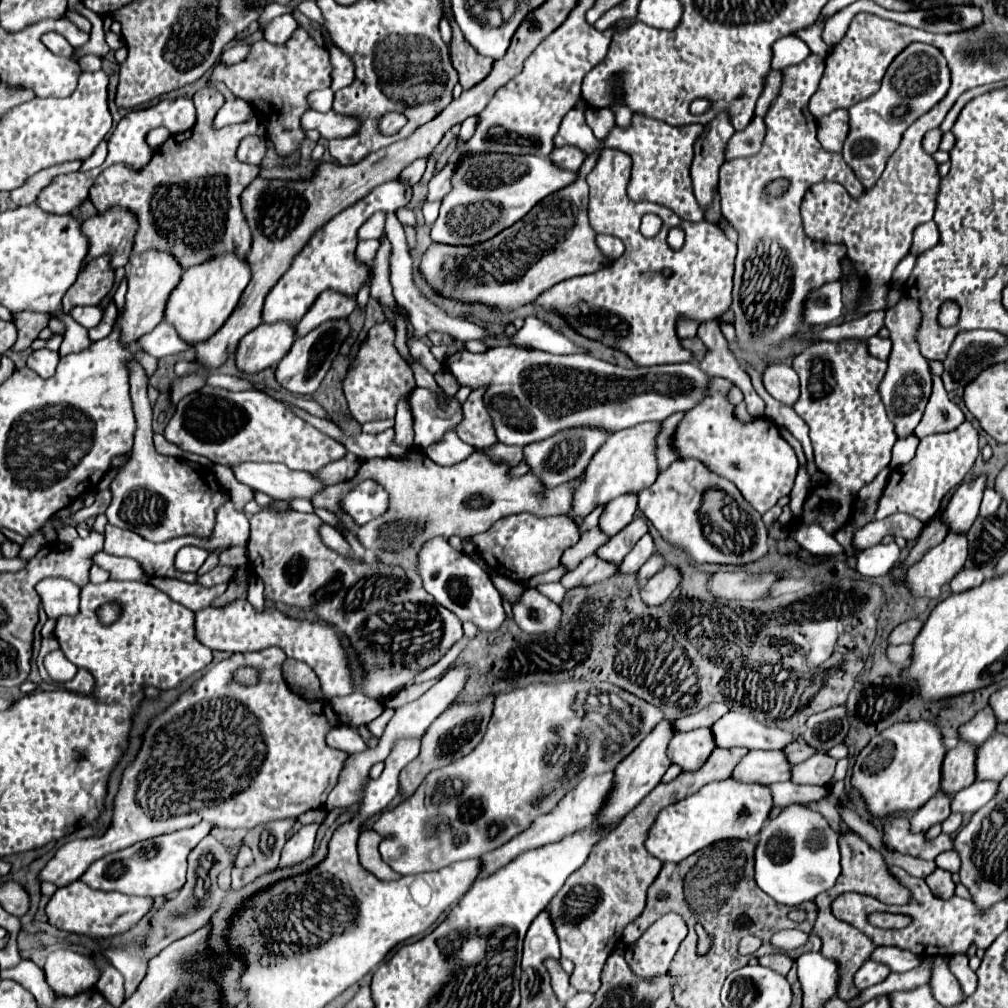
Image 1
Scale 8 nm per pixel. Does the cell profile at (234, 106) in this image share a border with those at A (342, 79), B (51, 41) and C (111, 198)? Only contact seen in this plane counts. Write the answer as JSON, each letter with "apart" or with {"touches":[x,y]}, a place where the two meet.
{"A":"apart","B":"apart","C":{"touches":[228,124]}}

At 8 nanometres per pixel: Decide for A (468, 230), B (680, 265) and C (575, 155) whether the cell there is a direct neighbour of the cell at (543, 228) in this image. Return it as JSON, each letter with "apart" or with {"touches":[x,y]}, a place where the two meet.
{"A":{"touches":[508,226]},"B":{"touches":[588,194]},"C":{"touches":[582,164]}}

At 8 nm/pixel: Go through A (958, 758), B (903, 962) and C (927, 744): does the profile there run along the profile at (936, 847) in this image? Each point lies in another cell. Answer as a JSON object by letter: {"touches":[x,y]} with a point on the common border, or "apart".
{"A":"apart","B":"apart","C":{"touches":[894,813]}}

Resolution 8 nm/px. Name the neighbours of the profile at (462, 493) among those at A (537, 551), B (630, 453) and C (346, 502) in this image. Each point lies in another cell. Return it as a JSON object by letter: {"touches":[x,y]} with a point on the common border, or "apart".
{"A":{"touches":[519,513]},"B":{"touches":[574,494]},"C":{"touches":[372,518]}}

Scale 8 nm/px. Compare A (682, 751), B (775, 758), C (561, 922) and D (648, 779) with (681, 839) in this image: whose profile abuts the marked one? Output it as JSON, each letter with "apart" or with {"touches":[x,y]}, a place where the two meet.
{"A":"apart","B":{"touches":[748,782]},"C":{"touches":[668,806]},"D":"apart"}

